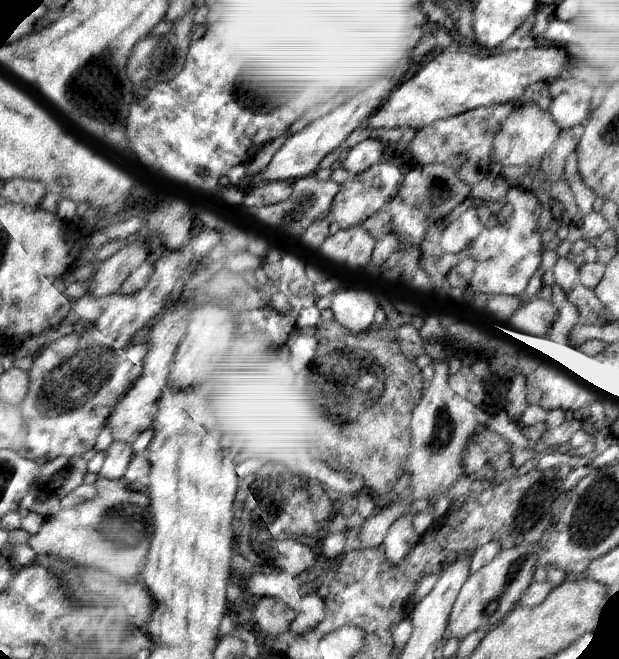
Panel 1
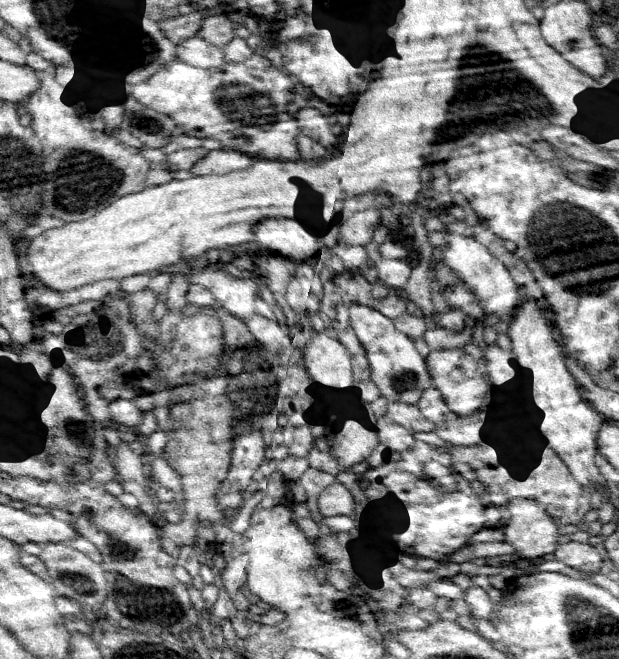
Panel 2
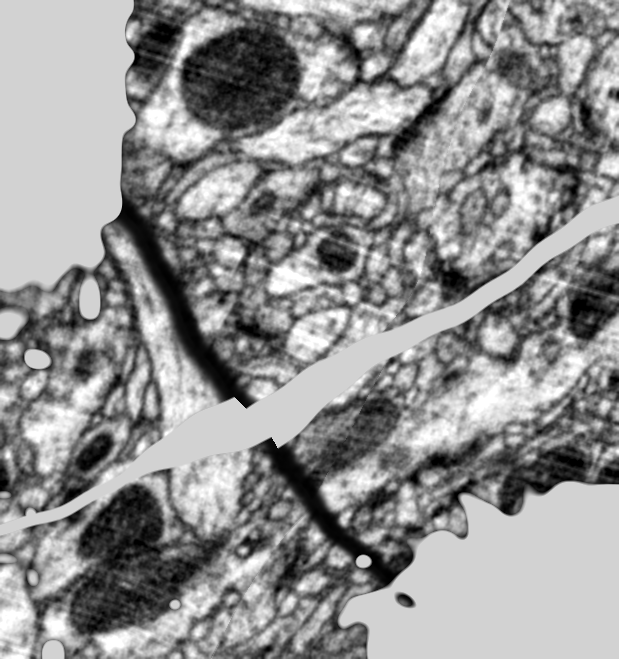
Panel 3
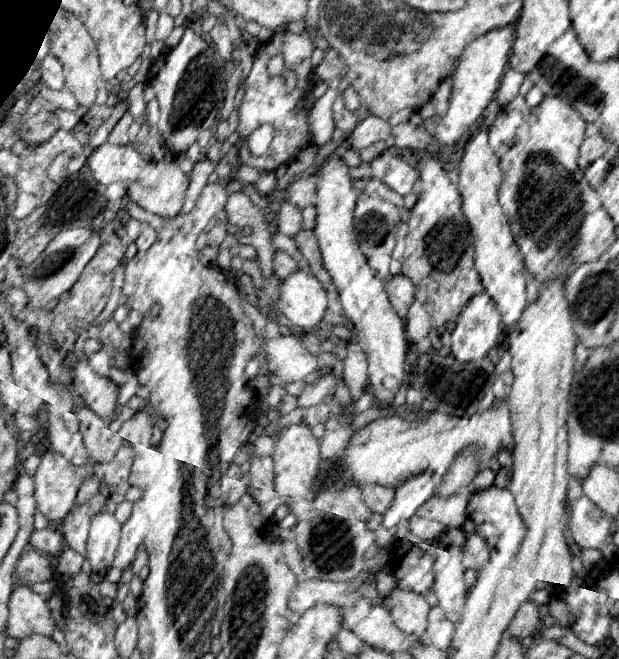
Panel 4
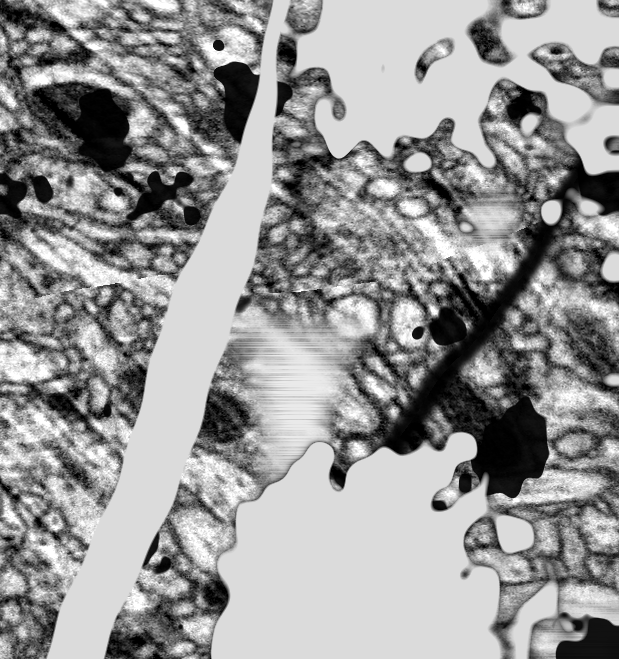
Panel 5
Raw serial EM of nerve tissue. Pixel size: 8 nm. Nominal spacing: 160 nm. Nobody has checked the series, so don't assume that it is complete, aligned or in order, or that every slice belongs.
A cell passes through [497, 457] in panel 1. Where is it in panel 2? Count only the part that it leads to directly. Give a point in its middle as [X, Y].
[253, 383]

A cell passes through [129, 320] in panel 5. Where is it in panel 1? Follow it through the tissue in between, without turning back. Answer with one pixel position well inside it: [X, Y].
[360, 196]

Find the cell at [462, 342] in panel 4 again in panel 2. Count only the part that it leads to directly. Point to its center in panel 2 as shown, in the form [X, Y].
[468, 257]

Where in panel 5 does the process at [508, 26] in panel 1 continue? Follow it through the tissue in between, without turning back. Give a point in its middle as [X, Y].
[24, 363]

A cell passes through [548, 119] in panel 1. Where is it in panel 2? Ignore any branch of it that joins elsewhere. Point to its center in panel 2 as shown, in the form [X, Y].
[532, 534]

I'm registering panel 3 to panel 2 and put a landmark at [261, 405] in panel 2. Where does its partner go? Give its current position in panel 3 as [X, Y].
[333, 444]

